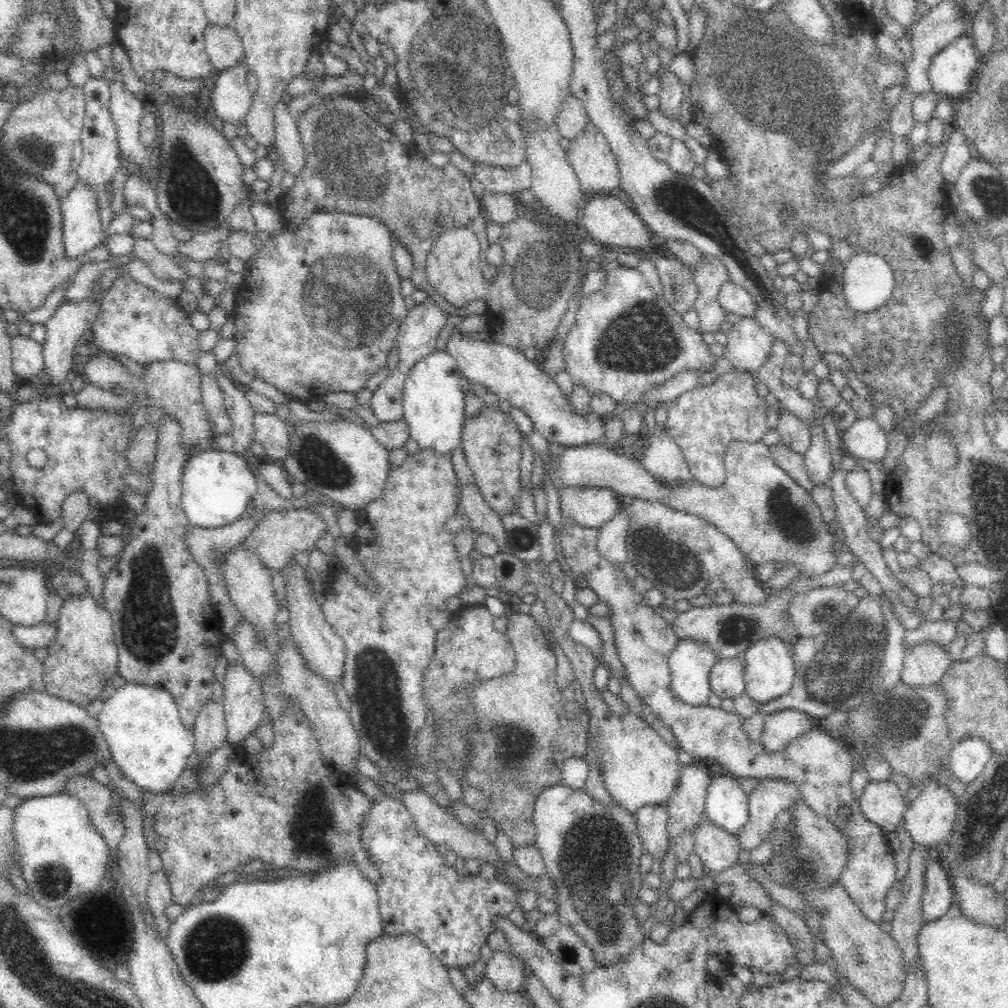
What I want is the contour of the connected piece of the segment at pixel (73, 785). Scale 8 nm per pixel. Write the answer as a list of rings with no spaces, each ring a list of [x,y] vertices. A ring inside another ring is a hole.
[[[76,774],[70,776],[63,792],[75,796],[88,809],[90,822],[114,851],[124,836],[124,817],[110,809],[110,787],[98,783],[92,775]]]

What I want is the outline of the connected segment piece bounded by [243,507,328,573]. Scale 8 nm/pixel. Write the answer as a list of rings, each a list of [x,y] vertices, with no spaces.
[[[293,507],[289,511],[283,511],[271,508],[266,518],[263,518],[263,522],[257,525],[243,544],[258,555],[260,562],[267,570],[280,573],[288,564],[290,556],[304,551],[312,552],[324,534],[328,534],[326,522],[318,513],[310,509]]]

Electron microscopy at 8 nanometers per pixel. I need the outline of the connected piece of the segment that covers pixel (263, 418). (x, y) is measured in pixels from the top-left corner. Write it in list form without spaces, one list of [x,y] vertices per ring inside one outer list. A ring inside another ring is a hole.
[[[258,414],[254,416],[254,440],[264,448],[265,454],[274,462],[284,461],[291,456],[291,432],[276,415]]]

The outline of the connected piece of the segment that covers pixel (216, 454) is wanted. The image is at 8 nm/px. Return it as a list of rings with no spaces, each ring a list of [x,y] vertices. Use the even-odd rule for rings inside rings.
[[[215,447],[208,451],[190,456],[185,463],[181,486],[181,507],[192,527],[214,529],[228,526],[240,520],[240,517],[250,508],[256,496],[257,472],[255,462],[246,461],[233,453],[221,452]]]

